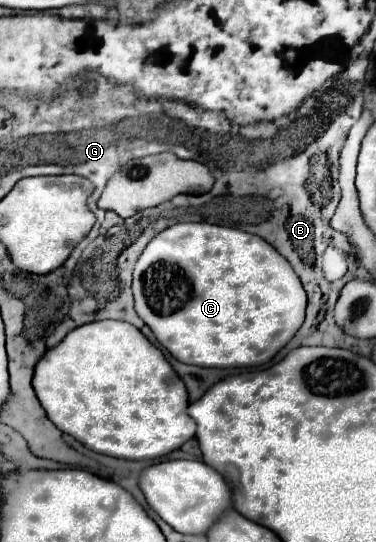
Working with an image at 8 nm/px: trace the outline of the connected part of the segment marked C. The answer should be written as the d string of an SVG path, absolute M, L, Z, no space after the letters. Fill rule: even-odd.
M177 223L153 237L135 263L131 291L137 315L151 327L157 341L177 361L199 367L269 363L303 325L307 305L305 289L293 267L265 239L211 223Z

